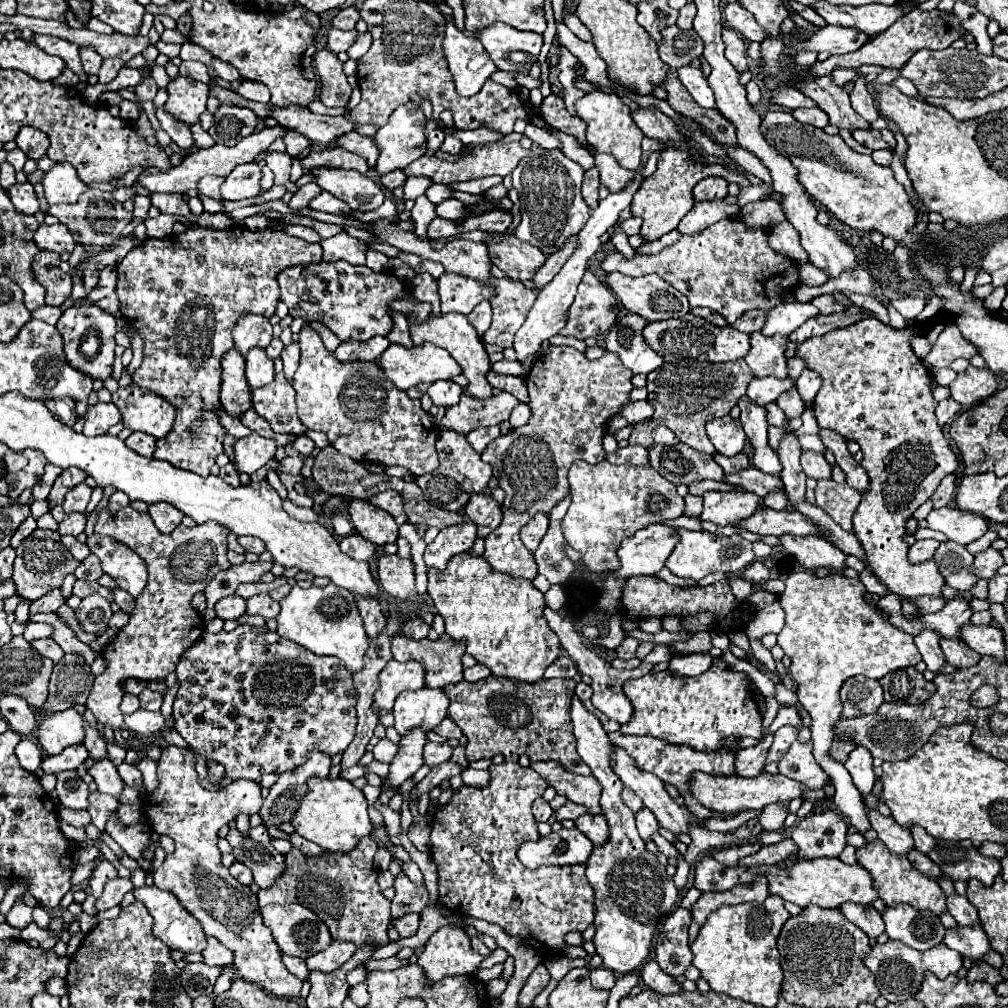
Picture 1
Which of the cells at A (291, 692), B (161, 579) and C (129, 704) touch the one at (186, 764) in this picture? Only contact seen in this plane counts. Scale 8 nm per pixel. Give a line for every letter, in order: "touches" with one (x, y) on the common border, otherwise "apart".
A: touches (247, 779)
B: apart
C: apart

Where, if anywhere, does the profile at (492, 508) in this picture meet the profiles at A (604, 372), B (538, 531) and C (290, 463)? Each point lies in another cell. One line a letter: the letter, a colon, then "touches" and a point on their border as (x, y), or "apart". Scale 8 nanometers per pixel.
A: touches (498, 524)
B: apart
C: apart

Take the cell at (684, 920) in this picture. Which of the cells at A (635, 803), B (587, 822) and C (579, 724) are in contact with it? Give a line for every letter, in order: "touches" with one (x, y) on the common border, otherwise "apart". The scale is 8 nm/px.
A: apart
B: apart
C: touches (663, 923)

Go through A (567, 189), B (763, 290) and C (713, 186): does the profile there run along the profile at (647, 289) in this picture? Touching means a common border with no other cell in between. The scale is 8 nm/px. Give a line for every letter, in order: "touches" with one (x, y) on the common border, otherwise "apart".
A: apart
B: touches (656, 275)
C: apart

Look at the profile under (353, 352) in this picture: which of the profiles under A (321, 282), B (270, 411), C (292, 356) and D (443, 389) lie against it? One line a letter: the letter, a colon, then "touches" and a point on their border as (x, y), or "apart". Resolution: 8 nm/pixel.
A: touches (366, 340)
B: apart
C: apart
D: apart

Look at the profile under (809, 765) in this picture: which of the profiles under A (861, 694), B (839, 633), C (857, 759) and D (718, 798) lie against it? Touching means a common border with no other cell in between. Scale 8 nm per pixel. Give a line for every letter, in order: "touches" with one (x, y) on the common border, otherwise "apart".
A: apart
B: touches (818, 762)
C: apart
D: touches (793, 780)

